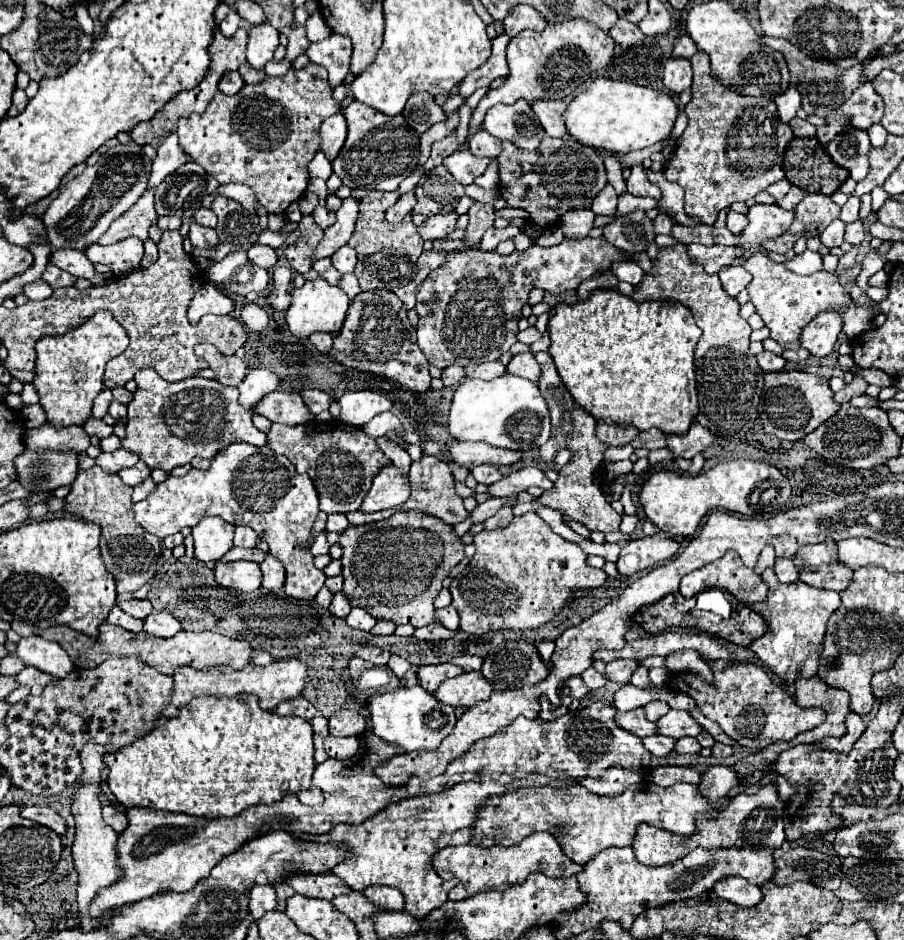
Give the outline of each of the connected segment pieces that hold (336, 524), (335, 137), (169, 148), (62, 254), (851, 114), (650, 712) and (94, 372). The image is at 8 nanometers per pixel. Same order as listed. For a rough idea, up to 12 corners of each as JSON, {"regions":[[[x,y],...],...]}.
{"regions":[[[330,514],[328,532],[344,532],[350,526],[344,514]],[[342,112],[320,126],[322,152],[334,160],[346,142],[346,118]],[[172,132],[158,146],[150,186],[168,174],[190,158],[178,148]],[[54,250],[50,262],[94,286],[106,284],[80,250]],[[866,82],[826,118],[816,138],[826,144],[852,124],[866,130],[884,116],[884,100]],[[648,702],[644,708],[650,722],[660,718],[670,710],[666,702]],[[100,310],[36,342],[34,386],[54,426],[82,424],[128,334]]]}

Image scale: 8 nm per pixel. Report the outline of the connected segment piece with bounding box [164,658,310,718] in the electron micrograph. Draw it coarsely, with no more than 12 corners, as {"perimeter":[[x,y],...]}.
{"perimeter":[[298,658],[234,670],[178,668],[164,716],[196,696],[256,694],[262,708],[302,696]]}

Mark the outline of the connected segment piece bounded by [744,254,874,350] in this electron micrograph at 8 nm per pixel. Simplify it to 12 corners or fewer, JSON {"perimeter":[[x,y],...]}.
{"perimeter":[[764,254],[744,268],[748,294],[786,350],[816,314],[838,308],[850,340],[872,308],[844,296],[826,270],[794,274]]}

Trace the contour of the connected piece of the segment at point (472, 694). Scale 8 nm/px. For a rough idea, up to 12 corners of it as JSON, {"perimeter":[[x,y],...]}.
{"perimeter":[[478,672],[444,680],[434,698],[454,708],[488,700],[492,686]]}

